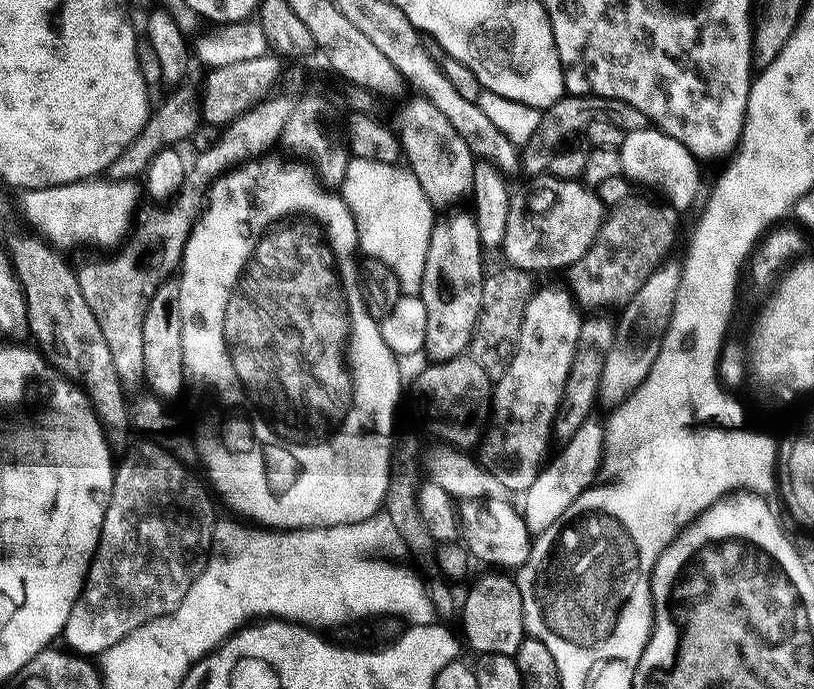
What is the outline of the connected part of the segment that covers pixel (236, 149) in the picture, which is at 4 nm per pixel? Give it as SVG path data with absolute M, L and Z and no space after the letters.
M276 94L232 121L205 152L195 153L194 159L187 165L185 180L171 203L161 207L164 208L161 212L150 213L145 218L144 225L135 229L136 237L134 232L131 237L132 253L129 256L124 256L121 260L88 264L76 272L82 298L86 298L86 306L90 306L90 310L94 310L94 318L98 318L106 346L114 357L114 370L118 370L120 384L126 390L144 384L146 365L142 355L142 328L146 322L146 310L158 286L181 267L188 235L192 233L192 226L206 204L210 189L229 166L239 165L249 158L263 157L271 153L268 151L272 147L277 147L292 106L291 99Z

